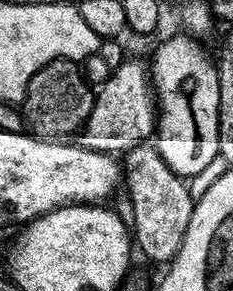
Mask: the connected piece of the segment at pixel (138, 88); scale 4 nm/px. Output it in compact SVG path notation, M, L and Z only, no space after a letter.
M127 60L109 71L110 79L97 87L94 107L77 135L77 145L105 154L121 155L147 141L156 130L156 95L147 63Z

